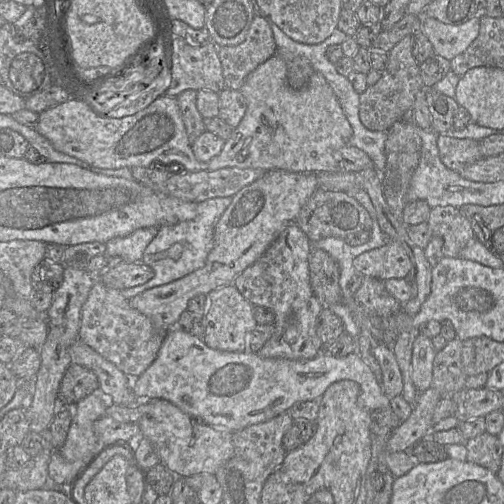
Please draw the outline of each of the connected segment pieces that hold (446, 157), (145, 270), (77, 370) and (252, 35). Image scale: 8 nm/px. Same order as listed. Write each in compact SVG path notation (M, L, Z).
M439 134L437 148L442 163L456 172L461 172L469 165L484 158L480 141L473 139L458 139Z
M123 262L97 279L110 288L124 290L142 285L153 276L153 269L142 262Z
M71 364L60 383L58 405L73 407L95 390L99 390L98 388L98 378L93 371L78 364Z
M256 14L246 39L236 46L217 46L225 87L240 90L247 76L276 52L270 23Z

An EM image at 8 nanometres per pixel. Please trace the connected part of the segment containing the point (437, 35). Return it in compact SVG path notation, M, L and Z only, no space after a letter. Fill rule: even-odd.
M422 16L421 32L430 40L436 54L451 61L478 37L480 18L476 16L465 23L450 25L433 17Z

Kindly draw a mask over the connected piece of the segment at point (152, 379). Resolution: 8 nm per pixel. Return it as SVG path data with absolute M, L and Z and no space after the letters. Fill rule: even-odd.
M171 329L167 332L152 364L139 377L132 379L132 389L139 400L168 400L186 414L212 427L233 433L287 412L297 402L318 401L332 383L341 380L351 380L360 386L358 405L363 409L373 411L389 406L390 399L384 394L379 381L357 351L344 357L334 357L322 350L307 360L263 358L252 352L213 349L206 345L203 338L191 332Z

